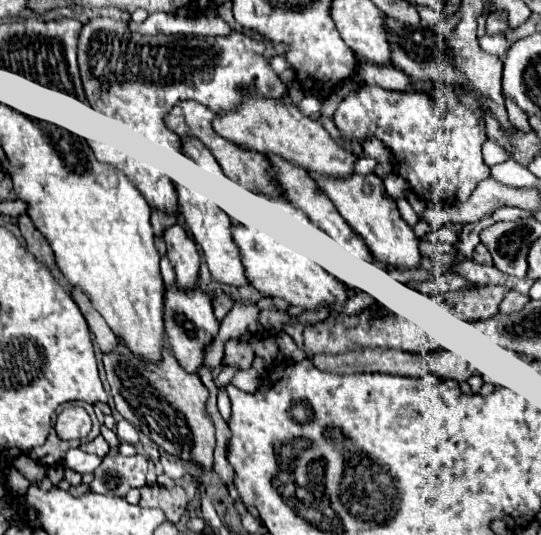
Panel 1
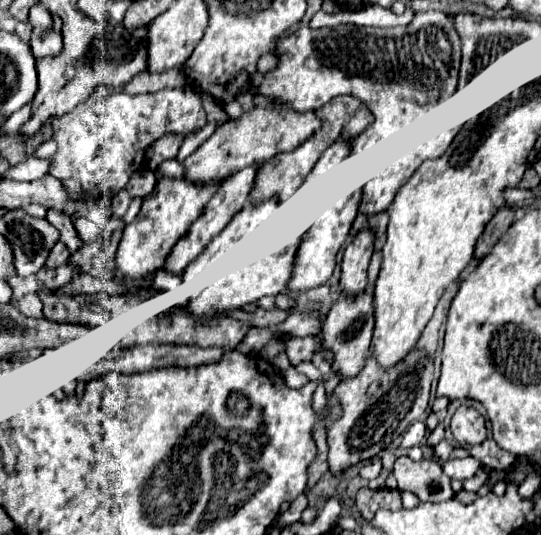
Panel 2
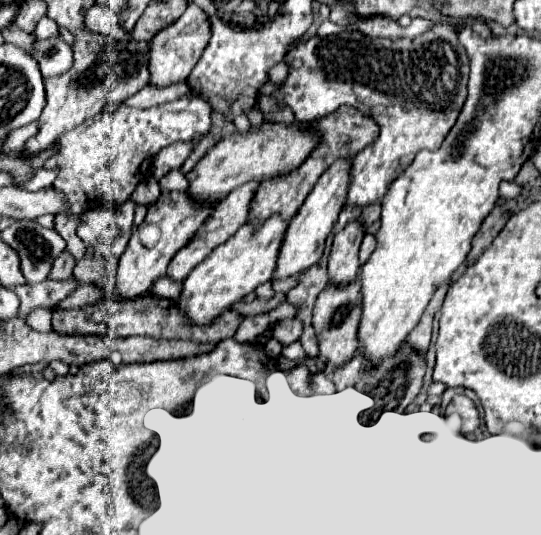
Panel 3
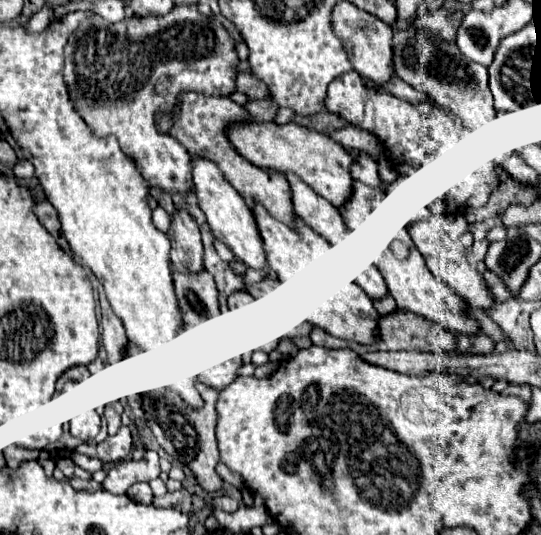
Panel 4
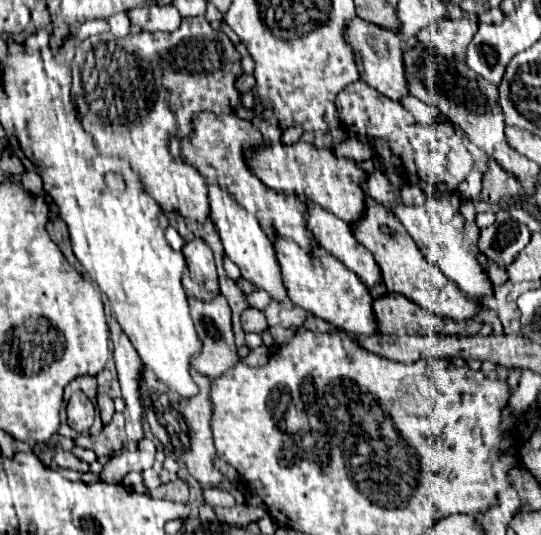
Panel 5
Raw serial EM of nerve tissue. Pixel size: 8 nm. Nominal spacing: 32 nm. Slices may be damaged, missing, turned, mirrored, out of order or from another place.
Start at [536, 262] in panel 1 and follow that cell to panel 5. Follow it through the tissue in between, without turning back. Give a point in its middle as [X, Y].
[532, 264]

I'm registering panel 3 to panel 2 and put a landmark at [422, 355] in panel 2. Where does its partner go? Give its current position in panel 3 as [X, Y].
[416, 344]

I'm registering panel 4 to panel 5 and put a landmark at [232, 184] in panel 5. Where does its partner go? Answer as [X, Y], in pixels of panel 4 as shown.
[220, 163]

